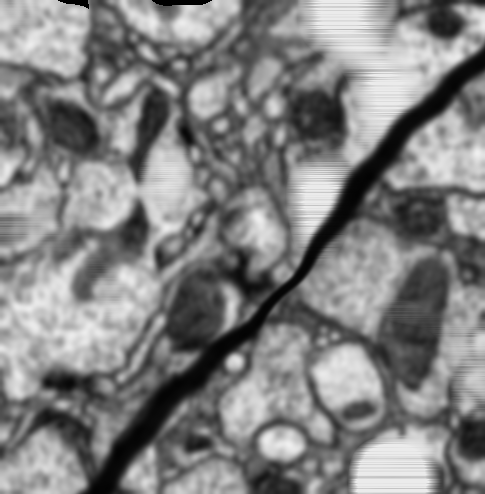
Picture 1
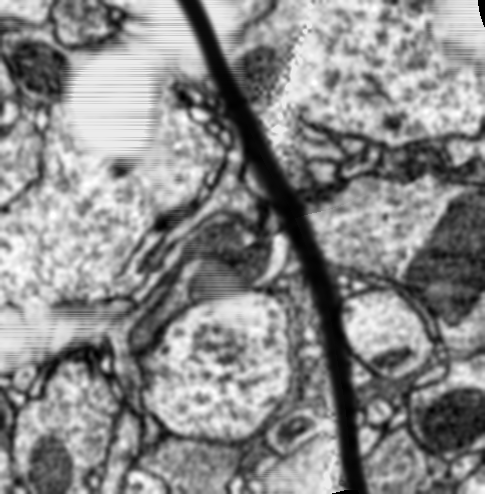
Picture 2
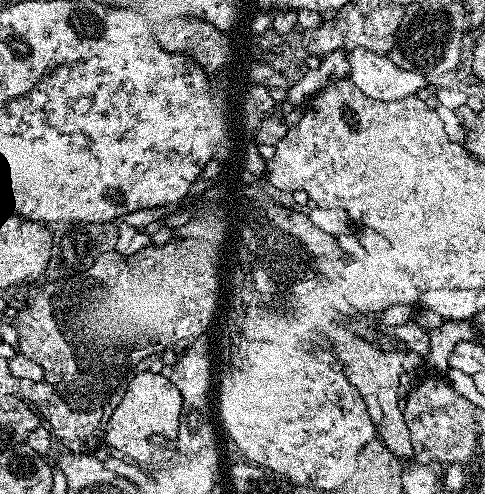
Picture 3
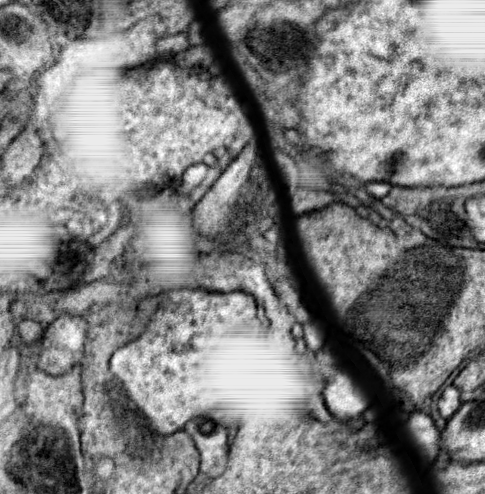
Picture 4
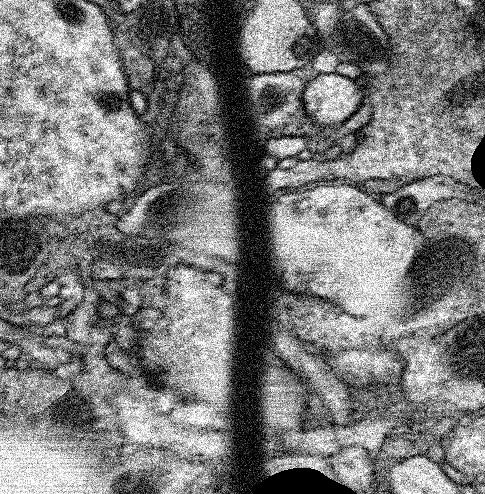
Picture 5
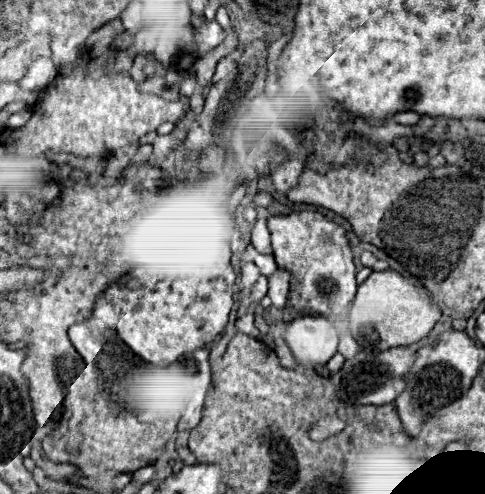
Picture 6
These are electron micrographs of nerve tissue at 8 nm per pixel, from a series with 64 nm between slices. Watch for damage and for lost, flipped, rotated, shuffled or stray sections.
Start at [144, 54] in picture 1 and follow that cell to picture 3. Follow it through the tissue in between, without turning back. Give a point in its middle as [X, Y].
[308, 20]

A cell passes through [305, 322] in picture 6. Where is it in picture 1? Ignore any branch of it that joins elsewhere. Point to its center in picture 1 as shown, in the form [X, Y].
[282, 444]

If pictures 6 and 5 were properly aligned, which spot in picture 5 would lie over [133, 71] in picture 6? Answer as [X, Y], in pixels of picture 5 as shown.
[159, 327]

